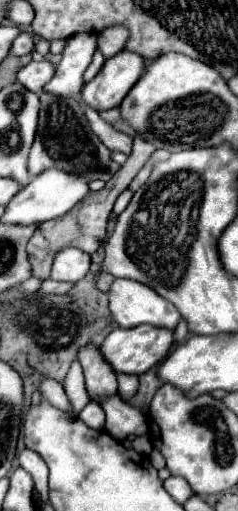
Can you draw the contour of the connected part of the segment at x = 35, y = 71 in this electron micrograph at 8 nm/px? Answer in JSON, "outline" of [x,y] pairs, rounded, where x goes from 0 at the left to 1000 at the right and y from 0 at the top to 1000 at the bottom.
{"outline":[[[176,117],[176,121],[126,121],[118,129],[101,129],[67,157],[109,168],[109,176],[126,180],[168,180],[176,168],[193,160],[210,160],[210,153],[227,149],[227,129],[202,121],[202,117]]]}

